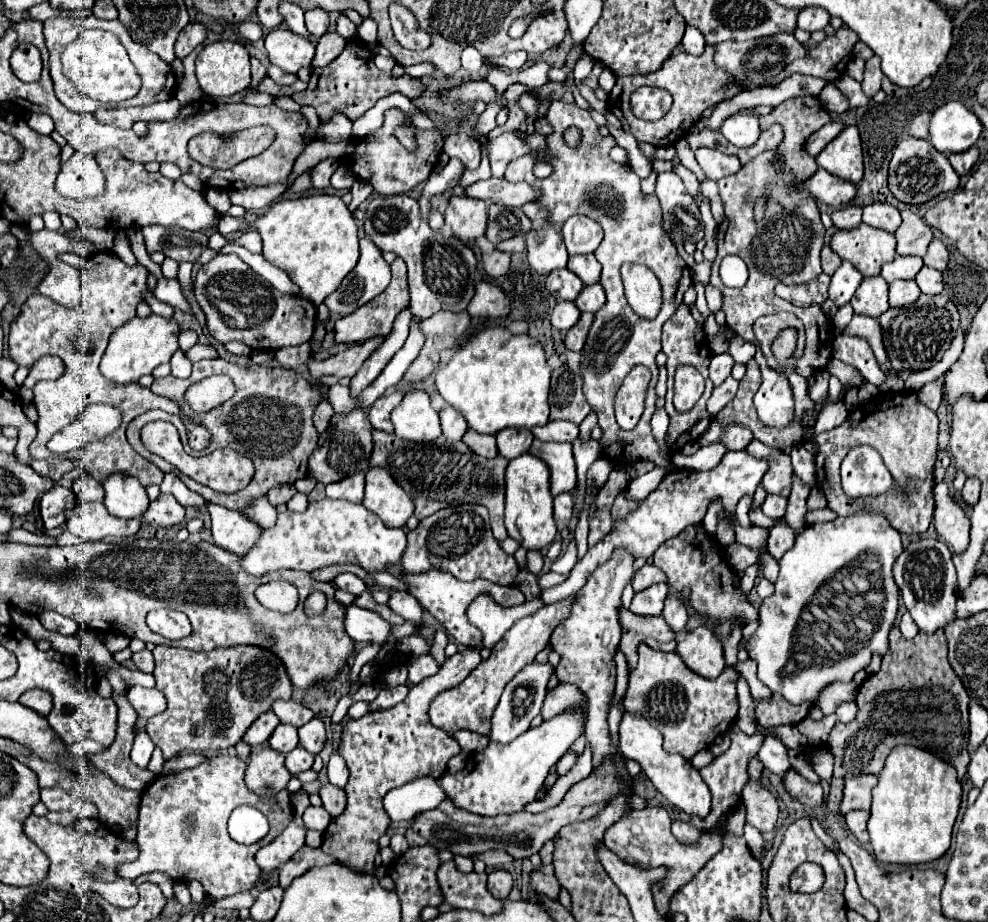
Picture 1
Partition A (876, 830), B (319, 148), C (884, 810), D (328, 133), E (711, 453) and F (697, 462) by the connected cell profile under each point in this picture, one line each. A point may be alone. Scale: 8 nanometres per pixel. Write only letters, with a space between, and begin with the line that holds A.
A C
B
D
E F

